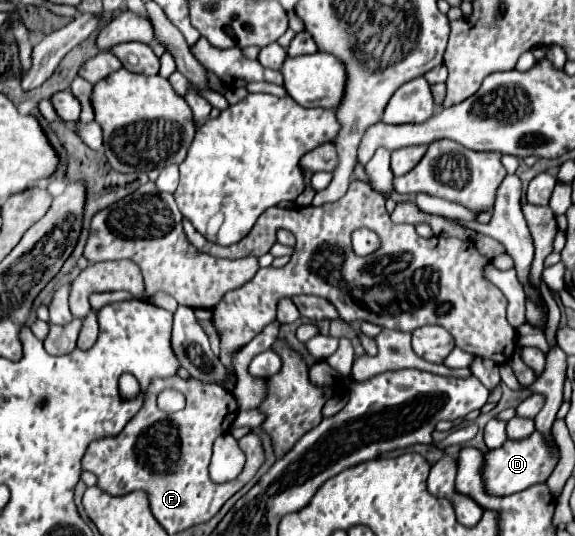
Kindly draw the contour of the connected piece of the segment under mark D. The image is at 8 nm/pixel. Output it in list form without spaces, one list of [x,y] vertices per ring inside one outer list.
[[[533,432],[529,438],[519,442],[505,442],[497,450],[489,450],[485,454],[485,472],[481,472],[485,480],[485,490],[489,496],[509,496],[515,492],[521,492],[533,484],[541,484],[549,478],[555,464],[559,460],[559,454],[553,456],[549,450],[549,444],[539,432]]]

